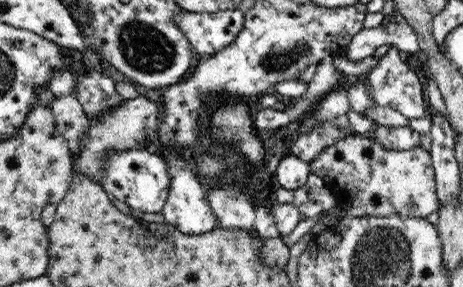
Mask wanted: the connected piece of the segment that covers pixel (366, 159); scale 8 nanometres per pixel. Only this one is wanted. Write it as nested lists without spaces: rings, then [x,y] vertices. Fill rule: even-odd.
[[[353,133],[325,146],[317,155],[309,164],[311,172],[332,189],[338,205],[346,209],[350,217],[426,219],[439,210],[433,161],[423,148],[390,150],[370,137]]]

